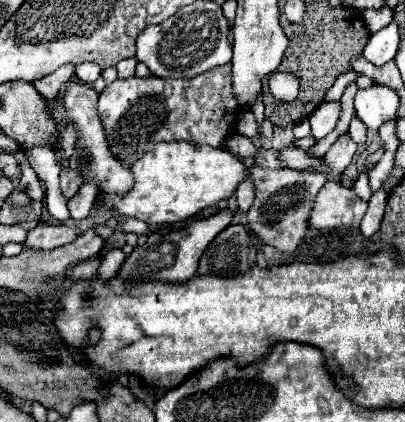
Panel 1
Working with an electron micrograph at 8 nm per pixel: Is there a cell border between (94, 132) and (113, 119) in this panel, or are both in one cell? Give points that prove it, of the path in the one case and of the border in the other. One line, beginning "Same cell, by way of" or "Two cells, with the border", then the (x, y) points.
Two cells, with the border (99, 93), (98, 111), (106, 130), (110, 149), (112, 149), (113, 154), (119, 160), (131, 165)

